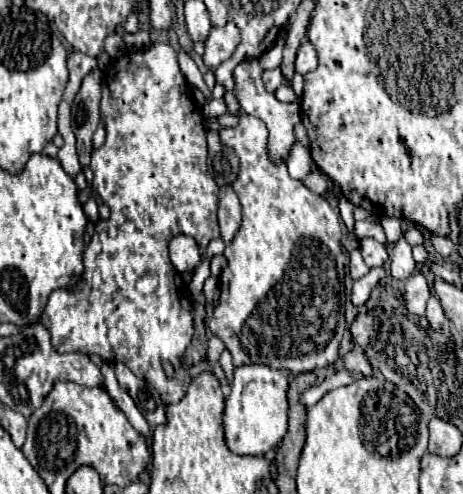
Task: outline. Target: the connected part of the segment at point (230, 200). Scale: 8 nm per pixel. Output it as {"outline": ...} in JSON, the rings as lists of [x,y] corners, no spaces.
{"outline":[[[220,186],[218,194],[218,224],[220,224],[220,236],[228,244],[234,234],[240,228],[240,202],[232,186]]]}

